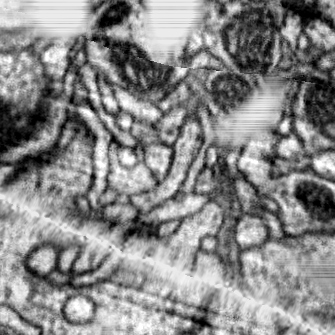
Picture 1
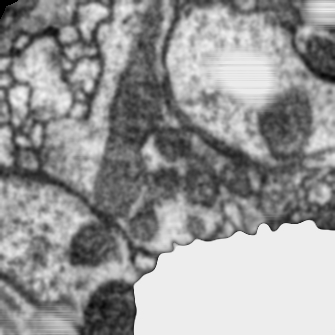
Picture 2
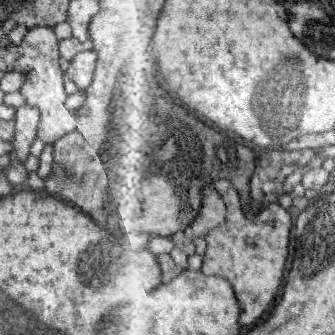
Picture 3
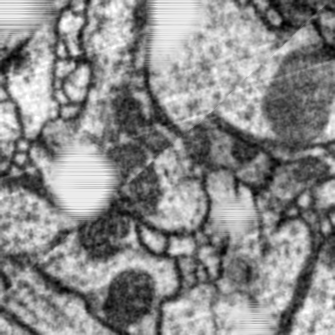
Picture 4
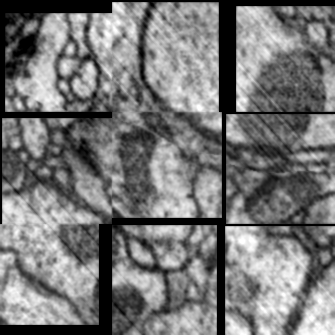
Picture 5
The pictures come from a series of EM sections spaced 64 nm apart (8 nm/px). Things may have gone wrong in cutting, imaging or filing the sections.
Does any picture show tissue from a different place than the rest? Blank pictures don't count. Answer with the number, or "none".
1

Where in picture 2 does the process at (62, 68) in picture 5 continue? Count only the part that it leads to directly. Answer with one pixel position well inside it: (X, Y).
(77, 51)

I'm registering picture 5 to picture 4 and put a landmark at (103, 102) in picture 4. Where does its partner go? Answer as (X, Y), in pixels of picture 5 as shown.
(109, 100)

